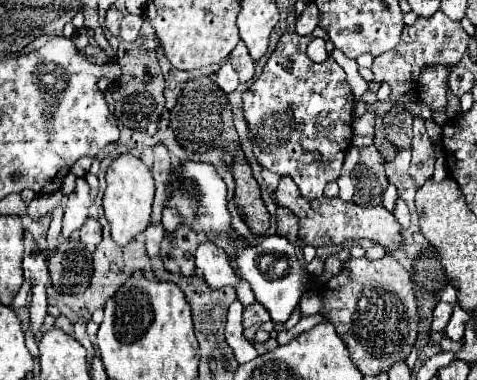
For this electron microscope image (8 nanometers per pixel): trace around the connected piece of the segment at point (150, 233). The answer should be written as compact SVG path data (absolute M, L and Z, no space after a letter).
M149 225L149 229L145 229L145 247L149 257L159 257L159 245L163 235L165 235L163 225Z

